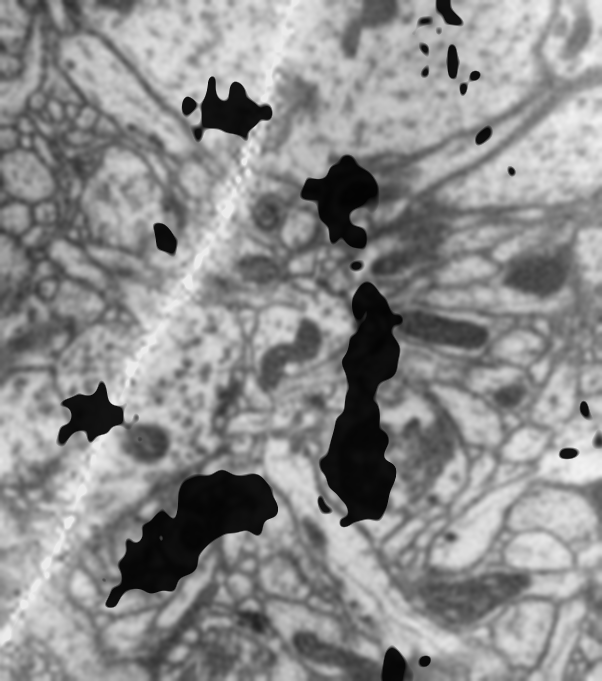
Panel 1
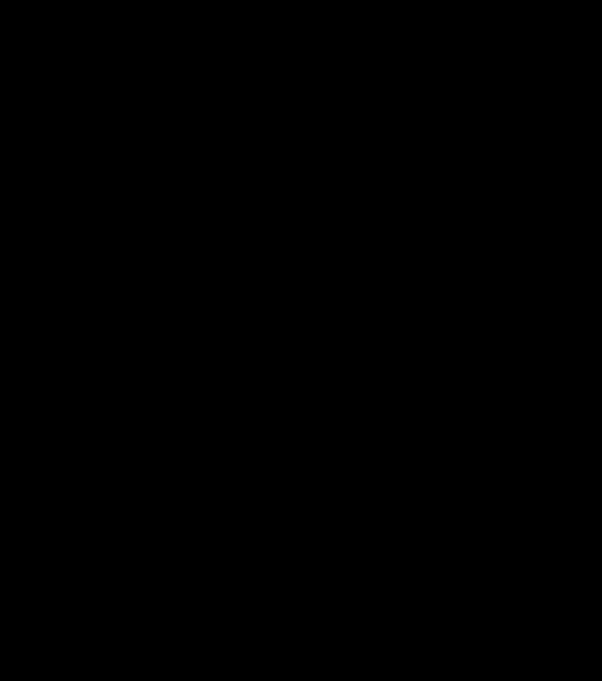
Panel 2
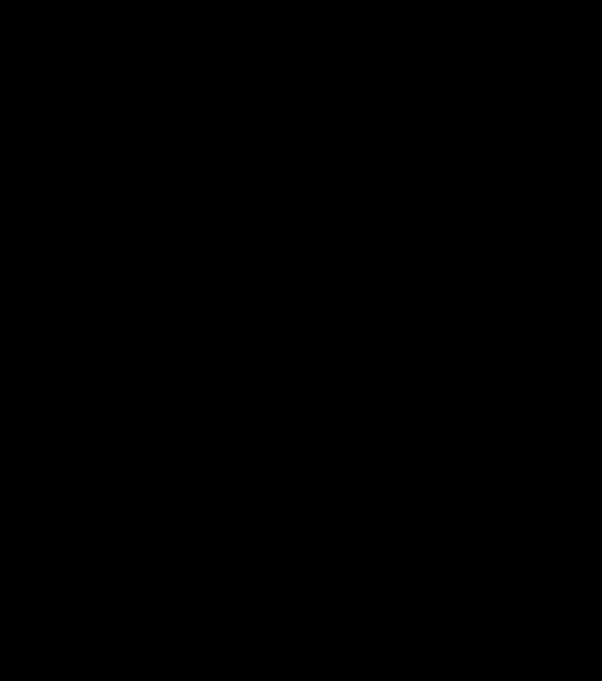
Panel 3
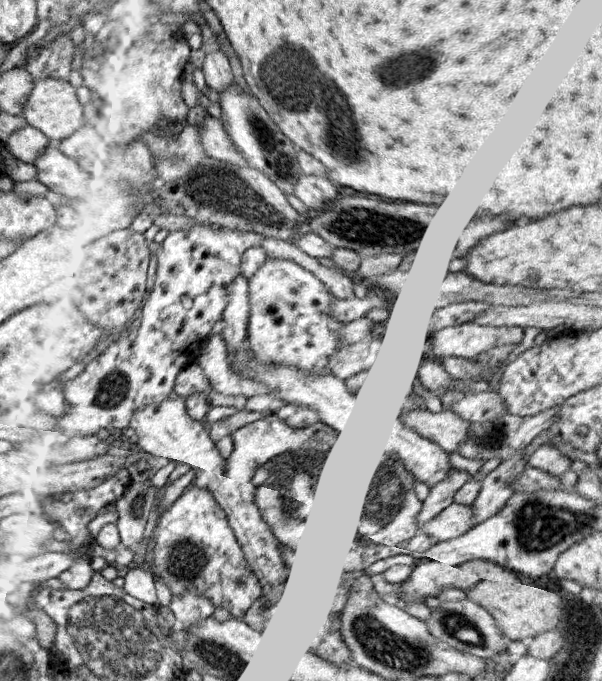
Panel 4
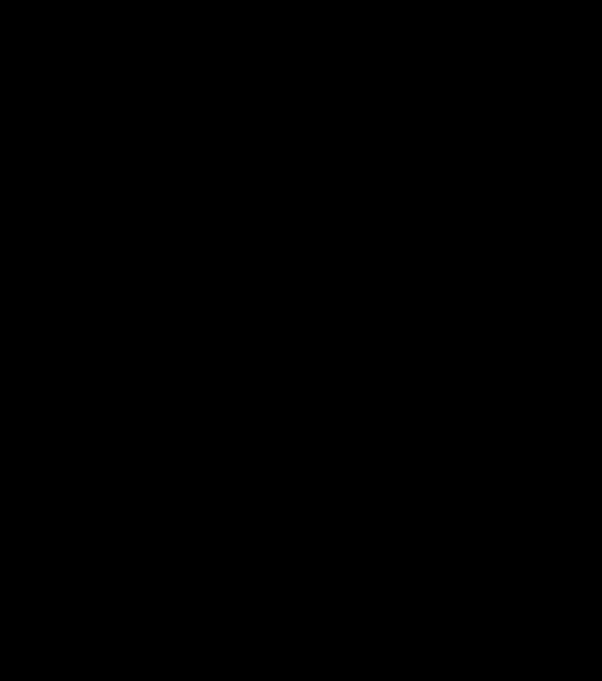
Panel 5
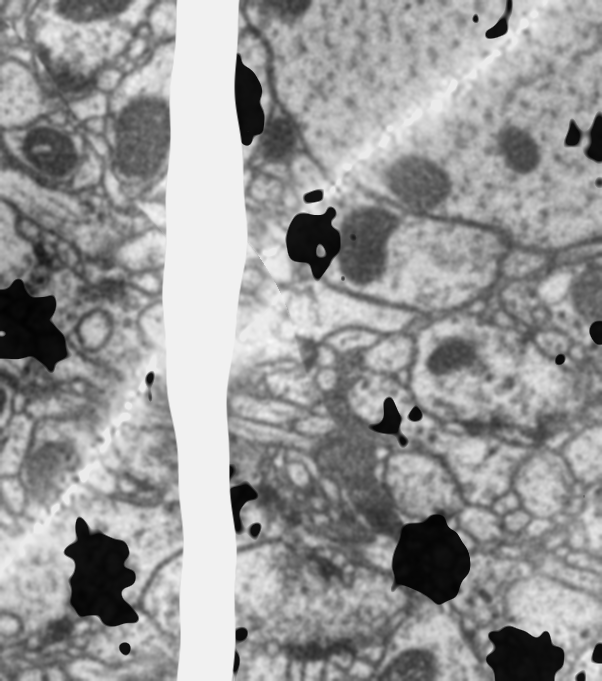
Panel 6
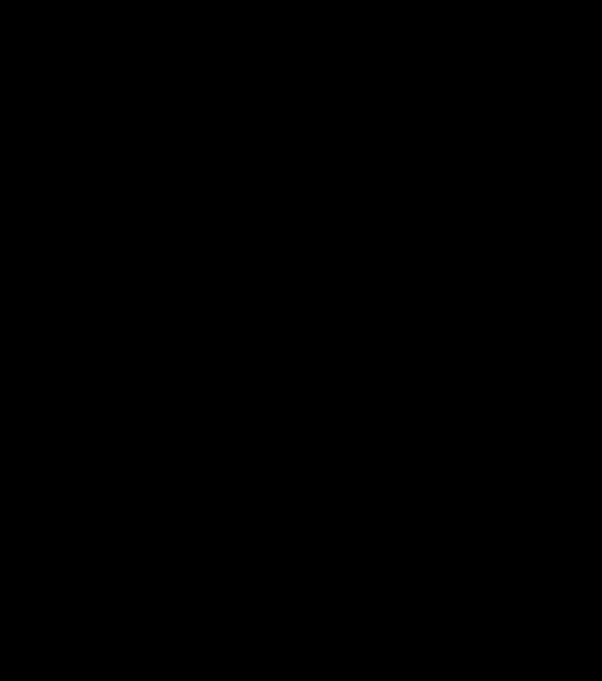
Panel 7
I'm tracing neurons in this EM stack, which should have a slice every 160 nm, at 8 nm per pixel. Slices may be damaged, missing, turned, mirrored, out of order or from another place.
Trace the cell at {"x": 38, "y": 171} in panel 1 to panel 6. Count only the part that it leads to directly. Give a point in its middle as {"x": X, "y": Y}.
{"x": 19, "y": 99}

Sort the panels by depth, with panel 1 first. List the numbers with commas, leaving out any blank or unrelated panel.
1, 4, 6

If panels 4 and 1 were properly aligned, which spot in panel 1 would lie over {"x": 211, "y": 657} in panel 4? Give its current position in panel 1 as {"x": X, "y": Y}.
{"x": 314, "y": 653}

